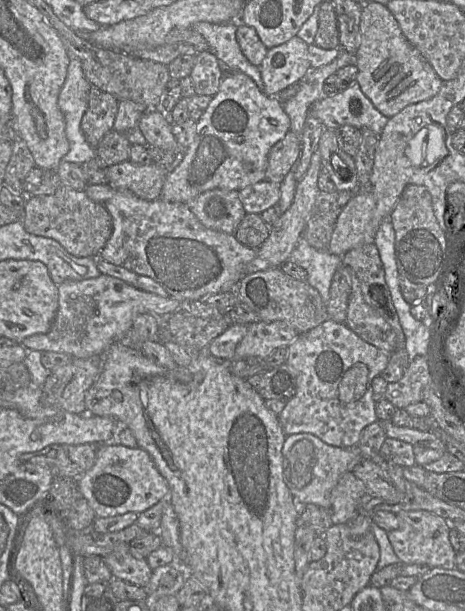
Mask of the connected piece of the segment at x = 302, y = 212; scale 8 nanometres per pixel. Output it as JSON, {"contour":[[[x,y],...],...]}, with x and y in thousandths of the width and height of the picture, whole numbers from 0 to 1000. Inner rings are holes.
{"contour":[[[684,237],[684,244],[671,254],[669,267],[658,285],[639,301],[632,327],[626,337],[613,349],[602,352],[591,368],[583,372],[576,390],[553,408],[548,422],[527,437],[527,450],[598,439],[622,424],[628,411],[647,391],[660,357],[671,345],[684,318],[688,316],[684,308],[684,291],[690,278],[692,262]]]}

